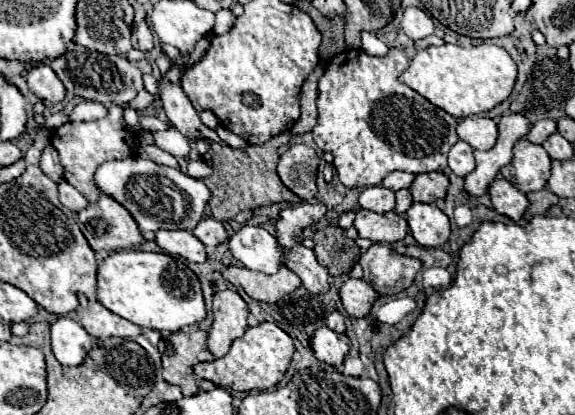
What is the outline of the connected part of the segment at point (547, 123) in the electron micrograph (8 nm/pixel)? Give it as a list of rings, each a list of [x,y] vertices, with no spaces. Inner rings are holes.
[[[544,118],[544,120],[538,120],[532,130],[528,132],[528,140],[534,142],[534,144],[542,144],[548,136],[552,136],[556,132],[556,122],[550,120],[550,118]]]

